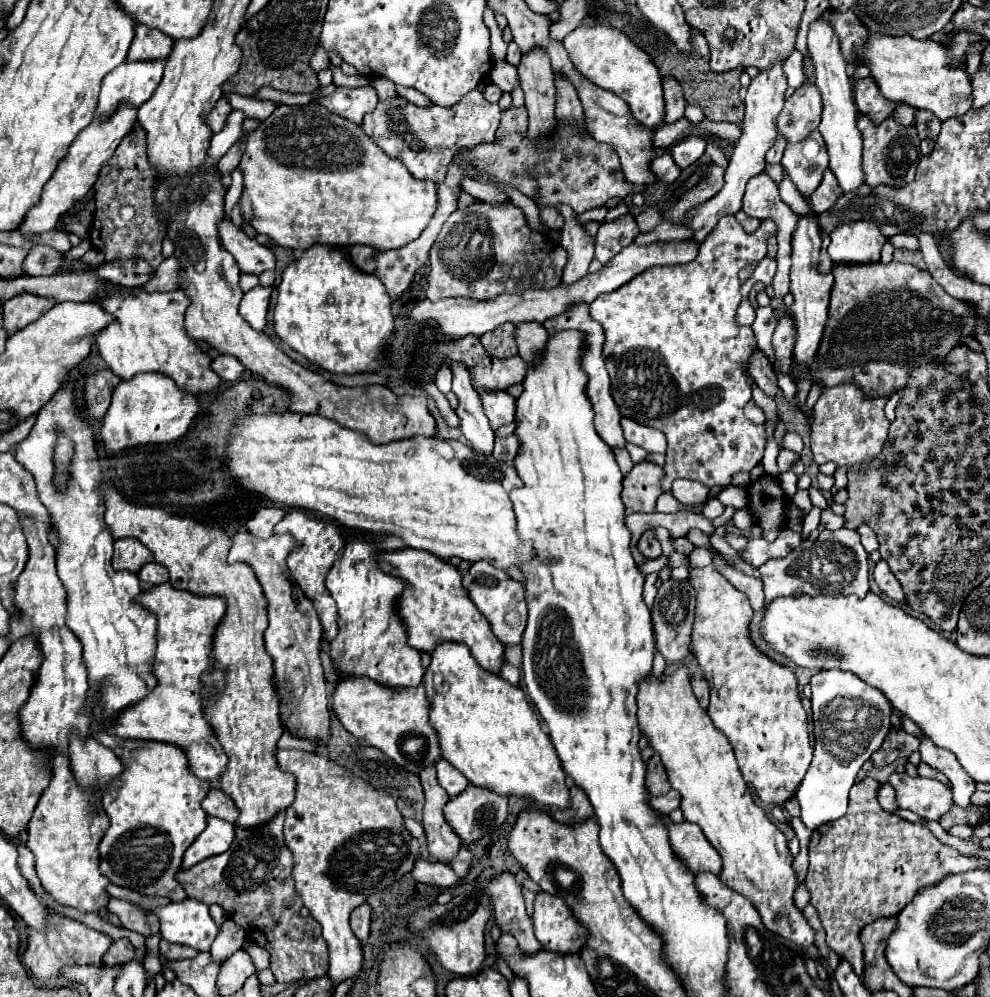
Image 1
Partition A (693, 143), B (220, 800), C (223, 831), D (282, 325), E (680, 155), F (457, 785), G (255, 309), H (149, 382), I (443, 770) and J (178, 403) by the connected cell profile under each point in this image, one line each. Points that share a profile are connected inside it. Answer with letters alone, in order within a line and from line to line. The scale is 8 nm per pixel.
A E
B
C
D
F I
G
H J

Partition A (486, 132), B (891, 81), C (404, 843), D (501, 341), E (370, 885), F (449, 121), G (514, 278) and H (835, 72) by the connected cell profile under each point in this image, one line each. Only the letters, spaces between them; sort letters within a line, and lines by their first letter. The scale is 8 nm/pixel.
A F
B
C E
D
G
H

